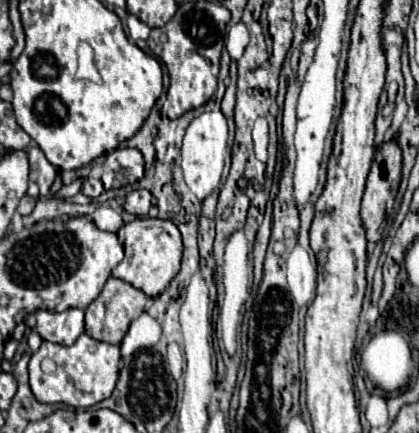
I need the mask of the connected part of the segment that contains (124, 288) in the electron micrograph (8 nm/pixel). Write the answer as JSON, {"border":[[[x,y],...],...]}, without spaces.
{"border":[[[111,276],[105,282],[103,292],[85,310],[85,332],[91,338],[101,340],[101,342],[107,342],[107,344],[121,344],[121,340],[123,340],[129,324],[135,318],[139,318],[139,314],[143,312],[145,300],[147,300],[147,296],[141,290],[137,290],[131,284],[127,284],[127,282]]]}

